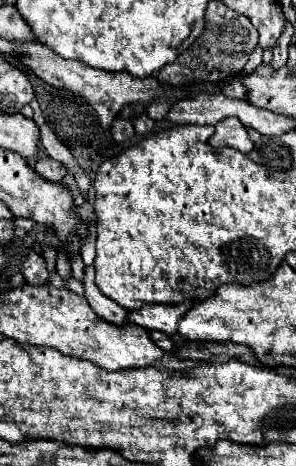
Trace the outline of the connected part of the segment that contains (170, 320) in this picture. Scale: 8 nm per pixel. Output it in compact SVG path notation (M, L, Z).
M183 302L179 306L165 306L165 304L145 304L141 310L129 312L129 318L147 328L147 330L159 330L165 332L169 336L177 334L177 326L179 320L187 314L187 310L191 308L189 302Z

